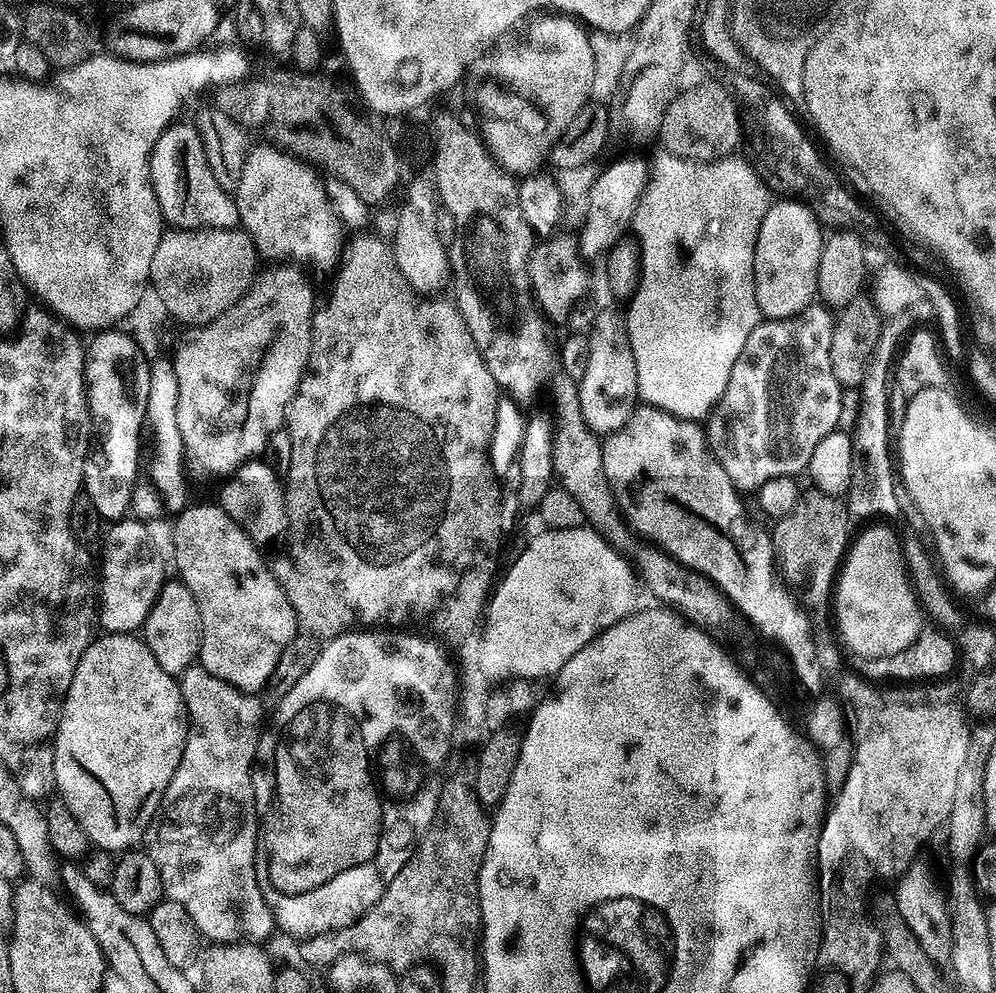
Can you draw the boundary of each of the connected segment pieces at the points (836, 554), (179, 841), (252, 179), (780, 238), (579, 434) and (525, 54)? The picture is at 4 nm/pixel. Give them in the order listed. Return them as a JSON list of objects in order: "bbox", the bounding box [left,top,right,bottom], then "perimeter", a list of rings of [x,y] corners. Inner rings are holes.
[{"bbox":[771,490,850,600],"perimeter":[[[815,490],[801,491],[794,510],[790,510],[786,518],[775,521],[771,533],[779,569],[787,583],[801,597],[824,600],[828,596],[829,599],[842,561],[850,547],[848,523],[850,517],[845,501],[841,497]]]},{"bbox":[142,668,274,946],"perimeter":[[[187,668],[178,679],[184,709],[188,711],[188,737],[178,770],[174,770],[174,778],[170,778],[166,794],[162,794],[162,802],[144,831],[142,844],[154,866],[158,866],[164,896],[184,907],[186,914],[194,918],[194,926],[205,941],[216,940],[212,942],[220,946],[264,942],[260,940],[271,934],[274,917],[272,907],[264,901],[256,877],[256,842],[260,838],[262,824],[258,819],[252,770],[266,712],[264,716],[264,708],[256,701],[259,699],[255,695],[239,692],[205,668]]]},{"bbox":[234,142,342,270],"perimeter":[[[260,142],[257,148],[256,145],[249,147],[246,166],[242,166],[242,178],[236,187],[234,199],[240,219],[239,227],[248,233],[265,257],[293,252],[304,260],[313,260],[320,268],[332,270],[337,267],[342,251],[342,239],[340,240],[342,225],[326,198],[321,177],[316,177],[316,174],[318,172],[315,167],[309,166],[299,156],[294,156],[283,148],[267,142]]]},{"bbox":[754,198,826,320],"perimeter":[[[780,198],[769,203],[766,218],[758,230],[758,242],[754,250],[754,294],[758,298],[761,317],[770,320],[785,320],[806,310],[817,299],[818,293],[818,258],[826,239],[820,233],[822,224],[817,213],[807,203],[795,198]]]},{"bbox":[554,395,614,526],"perimeter":[[[575,395],[568,396],[560,404],[560,414],[556,416],[554,427],[554,476],[559,487],[566,489],[574,498],[578,498],[578,506],[582,506],[585,517],[593,525],[600,526],[614,513],[612,491],[602,470],[601,441],[596,434],[586,427],[580,413],[580,402]]]},{"bbox":[471,14,598,174],"perimeter":[[[544,14],[536,19],[531,21],[532,28],[526,29],[517,40],[508,38],[499,46],[489,48],[476,61],[475,71],[471,73],[472,100],[476,103],[477,110],[485,112],[490,119],[497,120],[500,124],[517,128],[525,136],[520,136],[517,140],[489,139],[486,144],[488,151],[495,156],[496,163],[504,171],[513,174],[535,173],[539,169],[536,167],[543,160],[545,163],[546,153],[564,135],[572,124],[572,119],[589,103],[591,96],[588,95],[592,92],[592,83],[598,78],[595,52],[591,49],[589,33],[575,19],[563,14]]]}]

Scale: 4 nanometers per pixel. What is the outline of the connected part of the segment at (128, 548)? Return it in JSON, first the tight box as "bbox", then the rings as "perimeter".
{"bbox":[97,516,166,635],"perimeter":[[[134,516],[125,517],[123,520],[115,521],[108,532],[102,538],[102,554],[100,564],[102,570],[98,572],[98,603],[97,603],[97,623],[106,633],[126,633],[131,635],[139,631],[145,622],[146,614],[149,613],[161,590],[161,586],[166,582],[164,576],[164,562],[156,558],[152,548],[152,540],[147,530],[149,528],[145,521],[141,521]]]}

